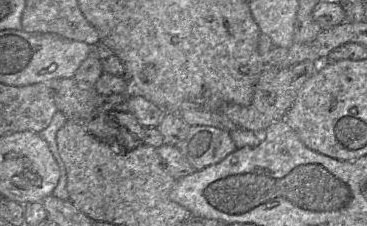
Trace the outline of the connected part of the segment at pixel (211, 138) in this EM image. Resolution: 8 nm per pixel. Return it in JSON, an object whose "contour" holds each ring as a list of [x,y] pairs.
{"contour":[[[203,125],[190,126],[187,137],[176,146],[196,171],[222,161],[237,149],[230,131]]]}

